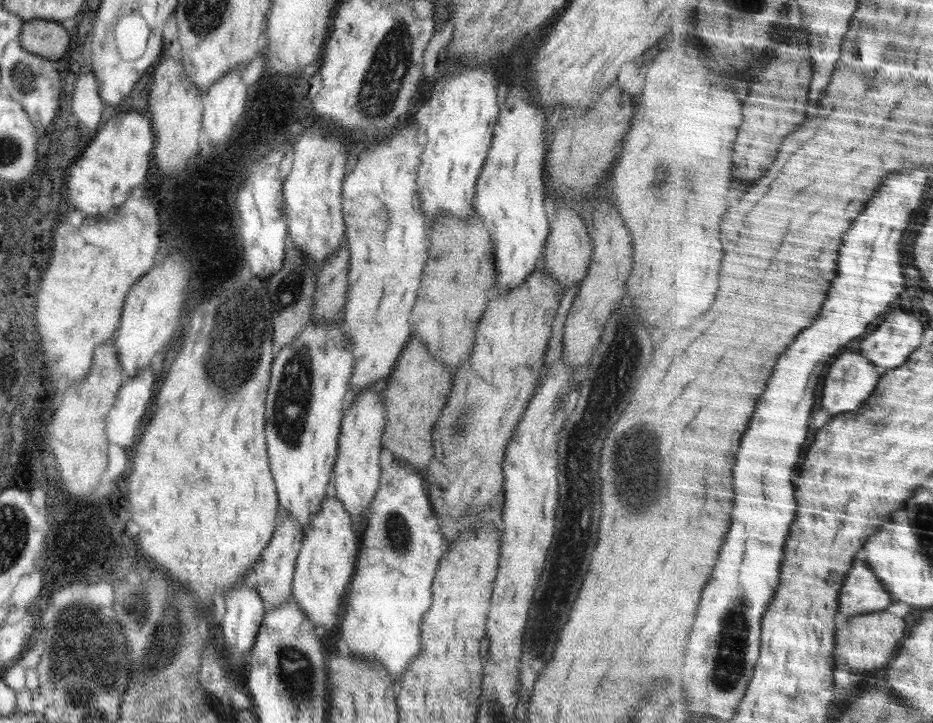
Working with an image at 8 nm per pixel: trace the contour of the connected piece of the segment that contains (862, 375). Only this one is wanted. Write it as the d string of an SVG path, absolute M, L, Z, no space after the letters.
M848 352L837 360L825 378L822 406L829 412L842 414L862 408L876 393L882 374L860 352Z

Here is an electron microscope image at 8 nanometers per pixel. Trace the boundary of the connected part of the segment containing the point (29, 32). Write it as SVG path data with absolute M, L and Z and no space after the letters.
M41 18L23 21L19 39L24 50L53 62L62 58L70 46L70 33L61 23Z

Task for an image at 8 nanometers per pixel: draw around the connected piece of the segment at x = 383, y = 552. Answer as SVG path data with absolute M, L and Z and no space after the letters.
M398 460L392 462L388 468L381 468L378 490L365 514L368 525L362 534L358 563L344 598L346 609L340 622L342 647L350 650L353 657L378 660L392 674L394 685L398 676L405 673L406 666L417 657L422 648L422 644L418 642L420 622L424 618L424 612L430 610L438 563L448 550L448 541L440 530L427 487L424 476Z

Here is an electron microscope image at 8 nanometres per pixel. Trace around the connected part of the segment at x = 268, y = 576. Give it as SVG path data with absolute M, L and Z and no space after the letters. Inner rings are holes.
M280 510L272 538L247 576L247 583L262 597L266 607L270 610L274 610L278 605L289 601L290 596L292 596L292 579L294 578L297 554L302 539L302 528L299 527L295 518L286 511Z

